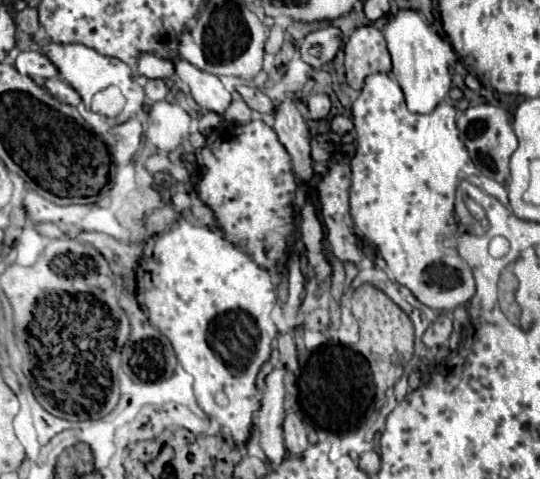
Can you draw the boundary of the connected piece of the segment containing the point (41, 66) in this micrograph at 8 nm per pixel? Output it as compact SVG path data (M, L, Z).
M22 51L16 59L16 69L32 77L36 83L42 83L50 77L58 77L56 65L52 65L52 61L48 61L48 57L38 51Z

